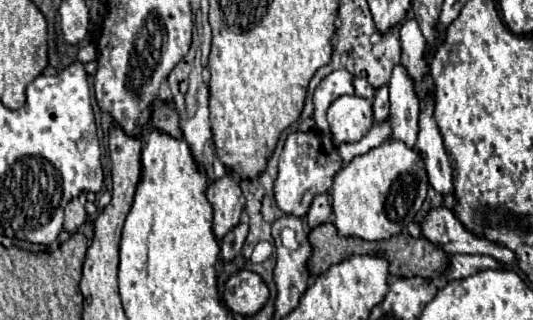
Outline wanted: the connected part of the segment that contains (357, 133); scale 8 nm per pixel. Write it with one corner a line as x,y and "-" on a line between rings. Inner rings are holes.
342,95
328,109
328,123
336,143
360,141
372,121
372,101
356,95

